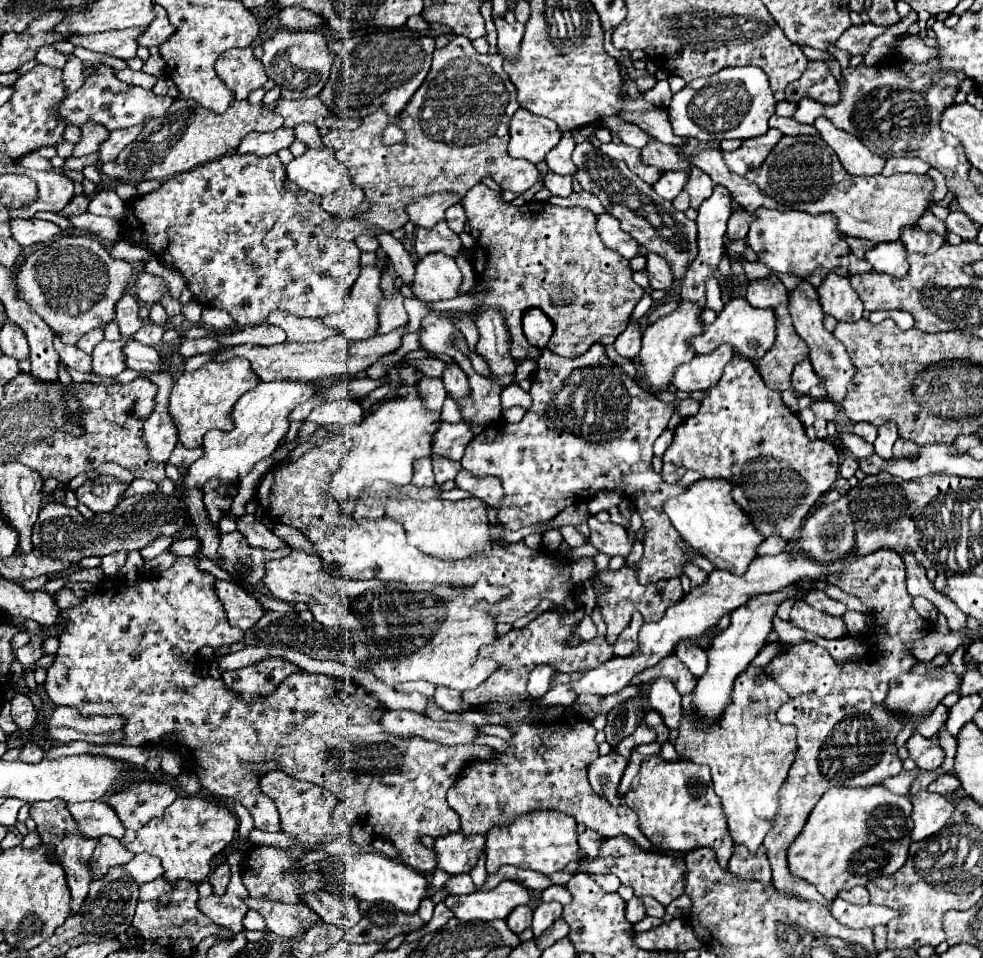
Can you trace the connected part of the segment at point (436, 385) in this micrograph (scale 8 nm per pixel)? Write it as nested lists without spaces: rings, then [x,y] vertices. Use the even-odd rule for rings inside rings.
[[[420,375],[420,381],[416,385],[418,385],[418,389],[424,397],[424,405],[432,411],[440,411],[444,399],[446,399],[446,389],[442,385],[442,379],[440,377]]]

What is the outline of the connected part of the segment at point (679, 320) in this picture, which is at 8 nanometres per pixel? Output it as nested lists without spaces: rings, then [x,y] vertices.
[[[680,299],[676,311],[672,311],[670,315],[654,321],[654,323],[648,325],[648,329],[644,331],[644,335],[642,335],[642,351],[640,351],[638,359],[640,359],[640,365],[644,367],[644,377],[646,377],[646,381],[648,381],[652,387],[656,387],[656,389],[668,387],[674,369],[676,369],[680,363],[690,361],[690,359],[696,355],[696,351],[692,349],[692,345],[688,345],[688,341],[690,341],[692,335],[704,331],[704,323],[702,323],[702,319],[700,319],[700,313],[702,313],[702,311],[704,311],[704,309],[702,309],[700,305],[692,305],[692,301]]]

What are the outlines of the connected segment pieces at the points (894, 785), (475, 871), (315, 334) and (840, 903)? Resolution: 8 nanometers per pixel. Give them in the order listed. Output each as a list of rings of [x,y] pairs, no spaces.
[[[914,769],[914,771],[902,771],[902,773],[894,775],[894,777],[884,779],[880,785],[886,787],[886,789],[890,789],[890,791],[896,793],[896,795],[908,795],[912,781],[914,781],[920,773],[922,773],[920,769]]]
[[[483,852],[478,860],[478,863],[476,863],[476,865],[470,871],[472,881],[477,888],[480,888],[484,884],[484,881],[486,881],[486,878],[488,876],[485,868],[485,863],[486,853]]]
[[[272,311],[266,323],[282,327],[286,331],[286,341],[312,343],[316,339],[328,339],[332,335],[338,335],[338,331],[324,327],[322,319],[300,319],[284,311]]]
[[[836,897],[830,913],[836,917],[836,921],[840,921],[844,927],[852,927],[852,929],[862,929],[862,927],[876,927],[876,925],[886,925],[890,919],[898,917],[900,913],[896,913],[894,909],[888,907],[880,907],[880,905],[852,905],[846,903],[844,899]]]

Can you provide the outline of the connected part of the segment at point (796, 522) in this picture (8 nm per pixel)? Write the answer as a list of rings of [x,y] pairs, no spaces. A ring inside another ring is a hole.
[[[740,355],[726,365],[718,385],[706,391],[698,413],[676,427],[674,441],[662,459],[730,481],[734,501],[752,517],[756,529],[764,537],[780,535],[788,541],[838,477],[834,445],[820,439],[810,441],[798,415],[782,403],[780,391],[768,389],[756,367]]]

